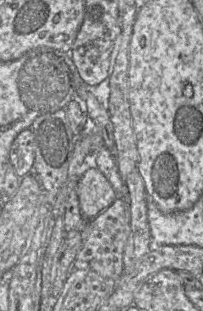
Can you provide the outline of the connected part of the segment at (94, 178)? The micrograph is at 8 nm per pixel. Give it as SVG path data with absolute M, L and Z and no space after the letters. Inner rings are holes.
M90 167L82 174L76 182L76 191L85 219L96 217L118 197L118 193L97 167Z

